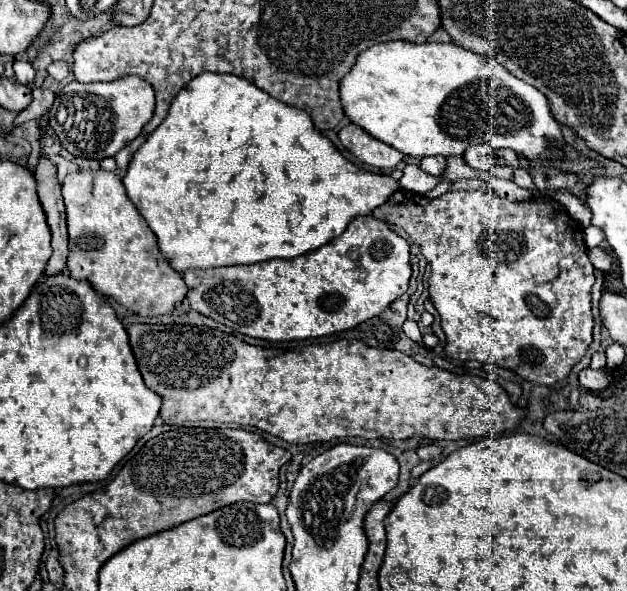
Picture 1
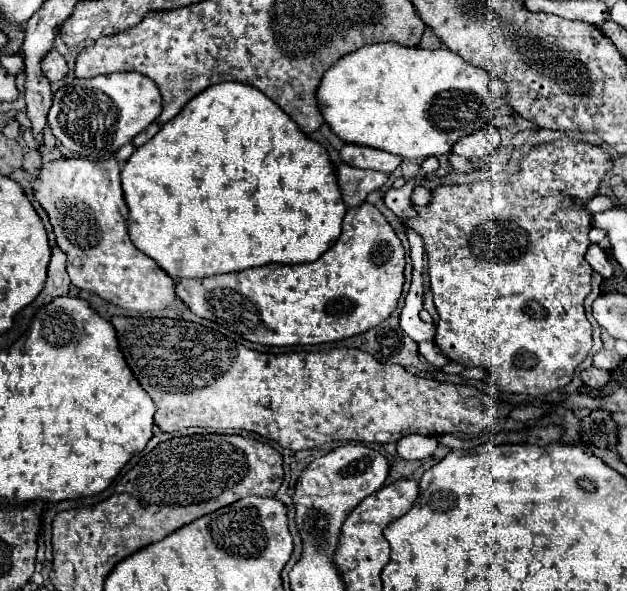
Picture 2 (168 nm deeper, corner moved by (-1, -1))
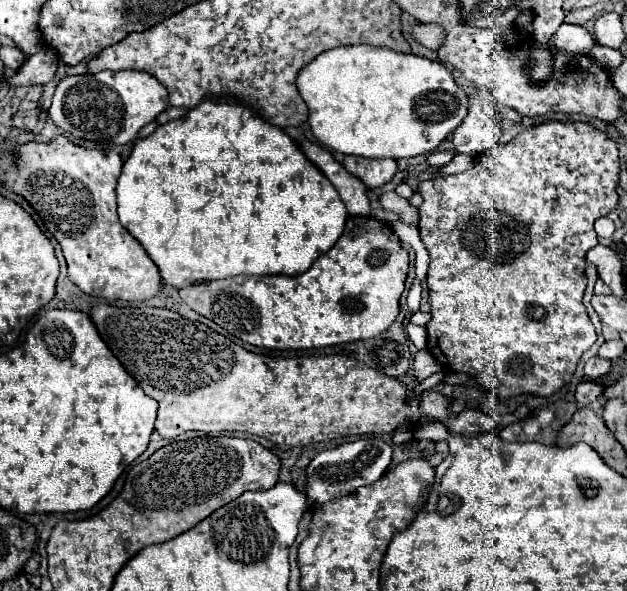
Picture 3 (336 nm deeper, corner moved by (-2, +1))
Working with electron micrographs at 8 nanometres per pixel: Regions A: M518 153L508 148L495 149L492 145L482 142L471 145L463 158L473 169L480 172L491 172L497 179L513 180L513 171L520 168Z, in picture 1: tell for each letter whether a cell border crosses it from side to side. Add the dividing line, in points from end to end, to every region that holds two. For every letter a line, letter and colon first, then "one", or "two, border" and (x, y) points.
A: one

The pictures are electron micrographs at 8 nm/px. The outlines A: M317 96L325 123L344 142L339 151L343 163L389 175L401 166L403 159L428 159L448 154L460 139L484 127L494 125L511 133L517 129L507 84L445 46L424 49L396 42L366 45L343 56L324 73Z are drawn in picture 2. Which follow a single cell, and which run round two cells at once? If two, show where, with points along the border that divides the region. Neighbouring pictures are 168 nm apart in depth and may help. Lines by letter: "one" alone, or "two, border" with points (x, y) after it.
A: two, border (344, 143), (351, 142), (377, 147), (391, 153), (396, 153), (402, 159)

